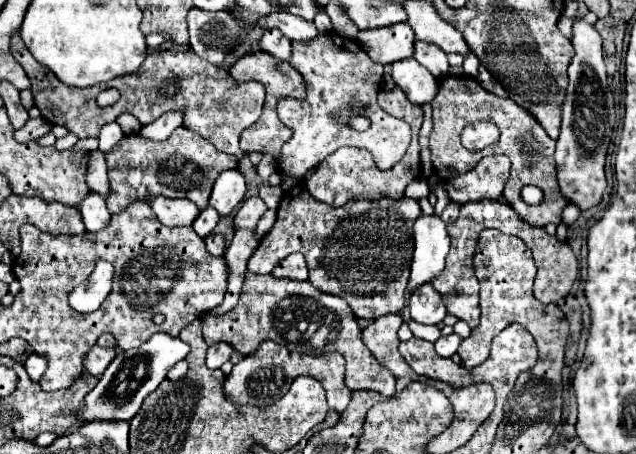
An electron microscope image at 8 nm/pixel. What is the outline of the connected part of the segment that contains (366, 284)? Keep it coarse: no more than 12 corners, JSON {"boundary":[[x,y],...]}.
{"boundary":[[288,189],[248,271],[302,253],[360,319],[400,313],[416,199]]}

